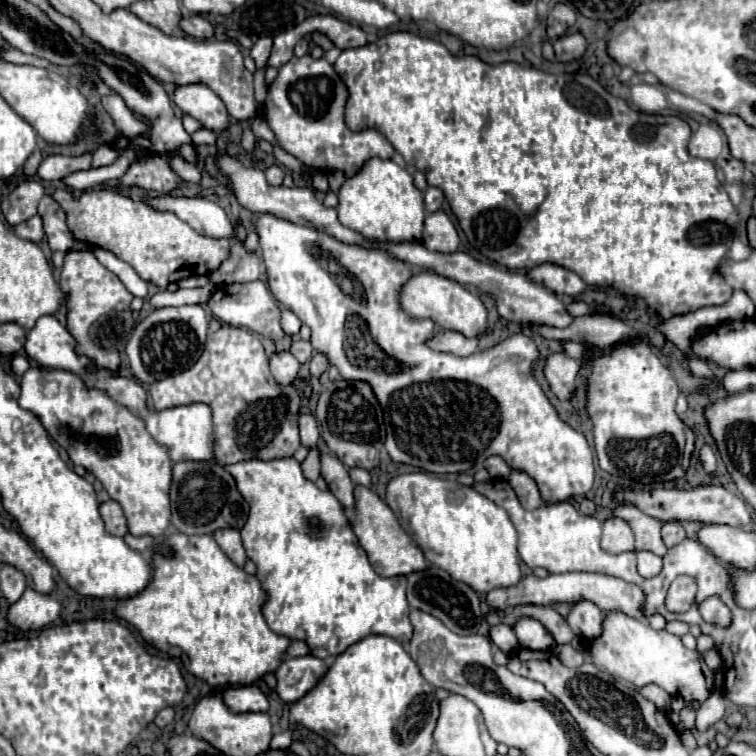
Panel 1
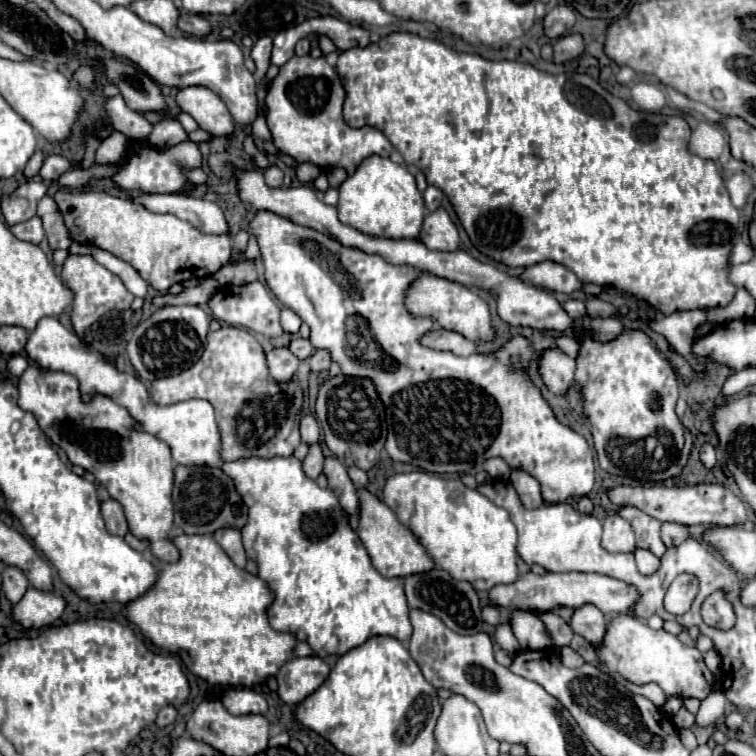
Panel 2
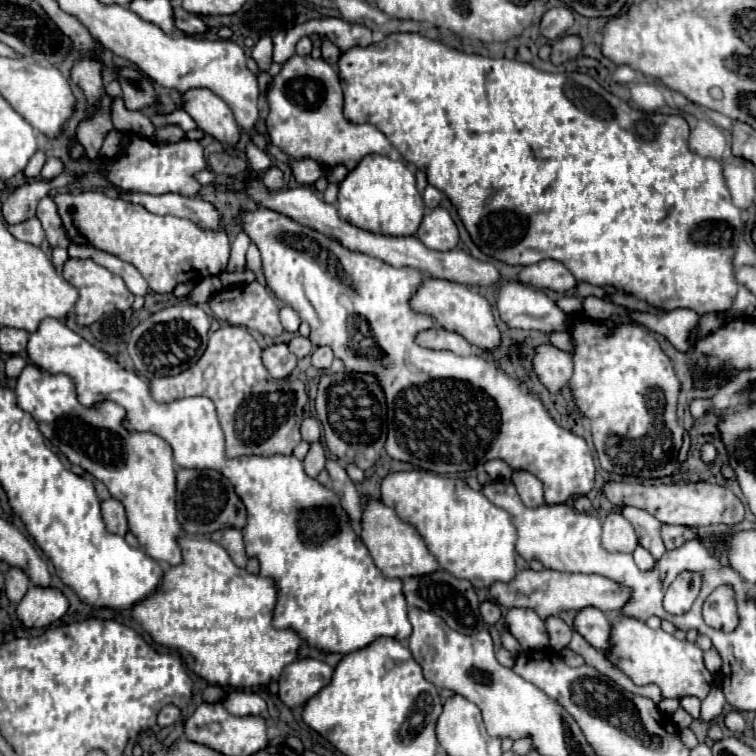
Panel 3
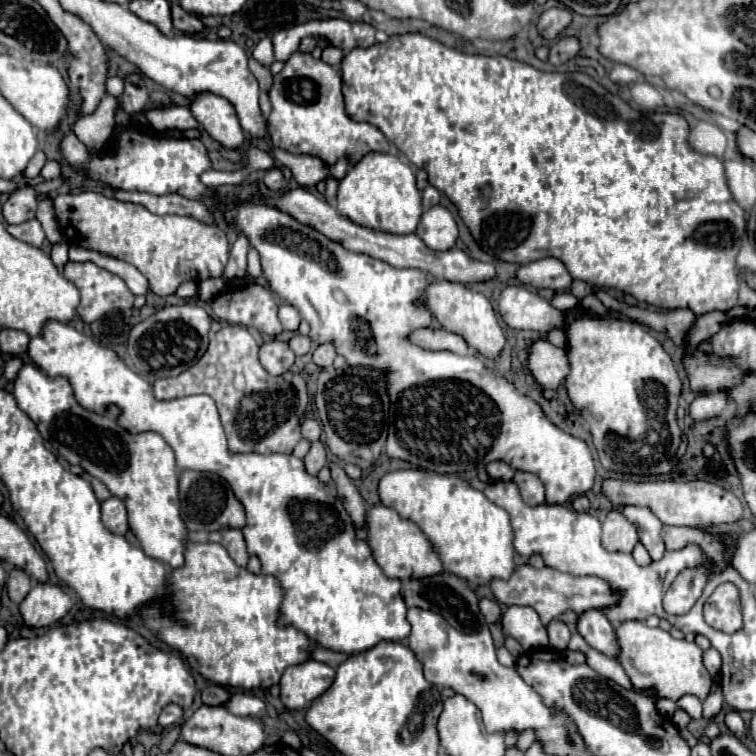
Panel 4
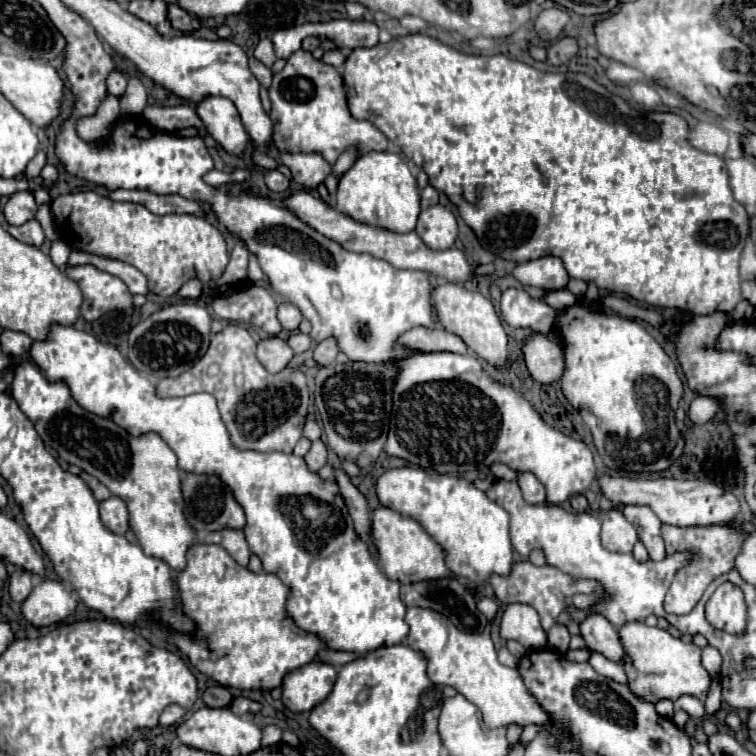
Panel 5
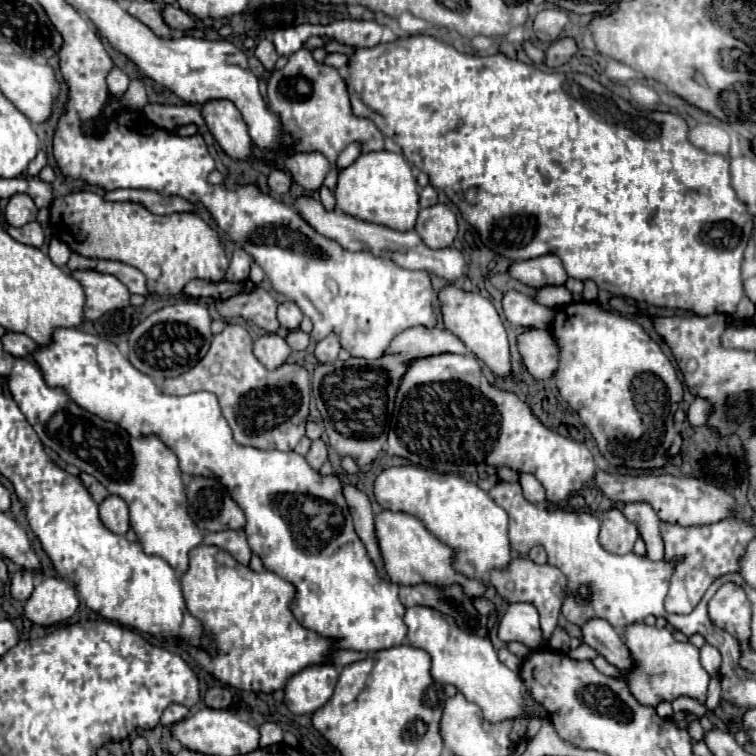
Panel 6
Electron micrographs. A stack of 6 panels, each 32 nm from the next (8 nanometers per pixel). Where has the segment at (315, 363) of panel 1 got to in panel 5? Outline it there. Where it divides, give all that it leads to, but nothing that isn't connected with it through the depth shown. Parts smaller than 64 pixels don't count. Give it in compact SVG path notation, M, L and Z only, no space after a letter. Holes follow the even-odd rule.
M328 338L328 340L318 342L318 346L314 348L314 360L320 366L330 366L330 364L334 364L338 352L340 352L340 348L336 344L336 338Z

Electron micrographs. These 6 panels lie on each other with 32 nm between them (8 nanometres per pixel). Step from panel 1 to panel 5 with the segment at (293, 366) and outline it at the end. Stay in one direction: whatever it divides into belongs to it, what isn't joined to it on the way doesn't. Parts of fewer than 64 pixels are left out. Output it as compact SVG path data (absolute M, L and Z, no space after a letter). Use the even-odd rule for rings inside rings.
M278 336L260 340L258 346L256 346L256 358L272 374L274 372L280 372L282 368L286 368L292 356L294 356L292 348L286 344L286 340L282 340Z

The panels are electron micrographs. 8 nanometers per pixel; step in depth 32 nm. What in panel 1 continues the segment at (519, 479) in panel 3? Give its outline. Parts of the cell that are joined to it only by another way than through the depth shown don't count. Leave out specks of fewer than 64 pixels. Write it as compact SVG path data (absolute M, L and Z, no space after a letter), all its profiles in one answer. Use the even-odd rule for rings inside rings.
M512 470L512 474L510 474L510 484L512 484L514 492L518 494L518 498L520 498L520 502L522 502L524 508L536 510L538 506L542 506L542 496L540 496L538 484L536 484L526 472Z

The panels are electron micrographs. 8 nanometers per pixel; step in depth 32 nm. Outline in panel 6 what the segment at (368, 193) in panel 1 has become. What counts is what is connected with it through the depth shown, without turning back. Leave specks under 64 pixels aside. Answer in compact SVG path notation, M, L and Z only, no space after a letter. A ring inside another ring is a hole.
M388 150L364 152L356 158L354 164L340 170L334 196L336 208L340 208L342 212L374 224L388 224L396 230L414 228L416 216L420 212L418 184L412 176L410 164L402 154Z

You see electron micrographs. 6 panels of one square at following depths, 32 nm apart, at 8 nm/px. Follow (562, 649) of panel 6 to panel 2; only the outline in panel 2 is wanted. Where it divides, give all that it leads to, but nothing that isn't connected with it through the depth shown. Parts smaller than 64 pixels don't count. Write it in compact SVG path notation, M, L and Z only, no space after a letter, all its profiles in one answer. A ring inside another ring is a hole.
M546 612L540 618L542 618L546 630L550 630L550 638L552 638L552 646L554 648L562 648L562 646L568 646L570 644L574 632L572 632L572 628L558 614Z

